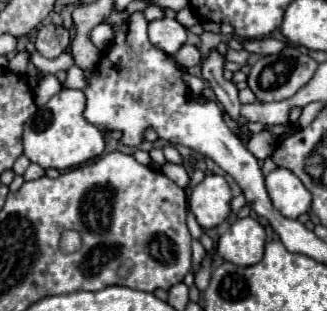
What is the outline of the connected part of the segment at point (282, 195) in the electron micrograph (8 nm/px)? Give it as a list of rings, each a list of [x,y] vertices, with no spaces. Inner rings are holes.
[[[275,168],[265,176],[265,186],[273,206],[287,218],[299,218],[311,208],[311,194],[287,168]]]

